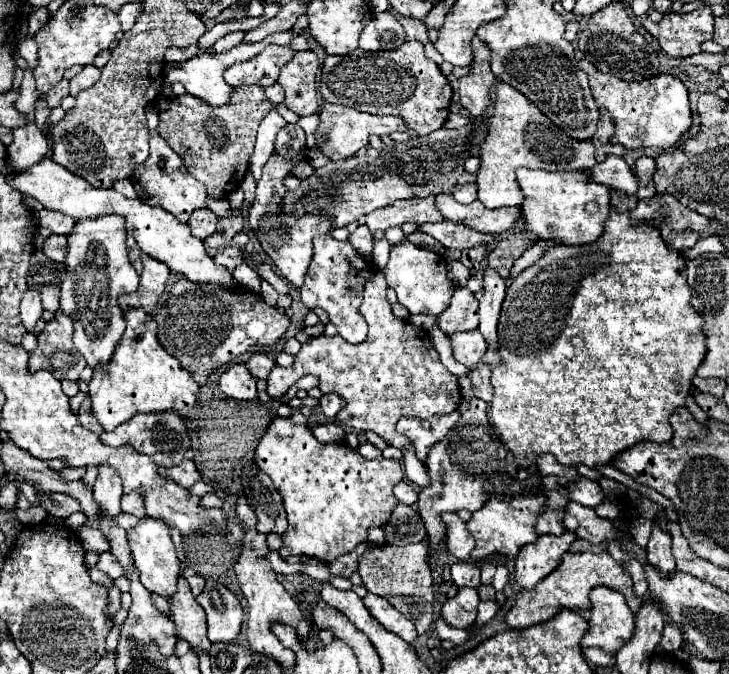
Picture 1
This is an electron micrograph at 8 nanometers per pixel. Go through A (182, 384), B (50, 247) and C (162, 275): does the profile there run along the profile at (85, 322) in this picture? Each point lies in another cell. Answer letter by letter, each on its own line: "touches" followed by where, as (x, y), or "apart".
A: touches (117, 342)
B: touches (67, 249)
C: touches (123, 294)

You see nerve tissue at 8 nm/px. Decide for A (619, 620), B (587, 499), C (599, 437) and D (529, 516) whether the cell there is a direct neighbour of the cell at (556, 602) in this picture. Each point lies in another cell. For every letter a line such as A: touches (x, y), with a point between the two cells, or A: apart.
A: touches (615, 591)
B: apart
C: apart
D: apart

